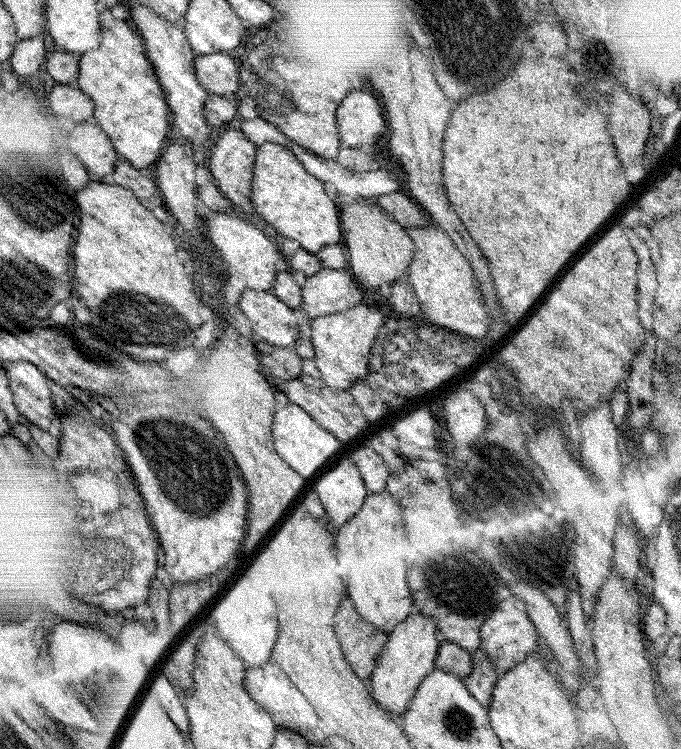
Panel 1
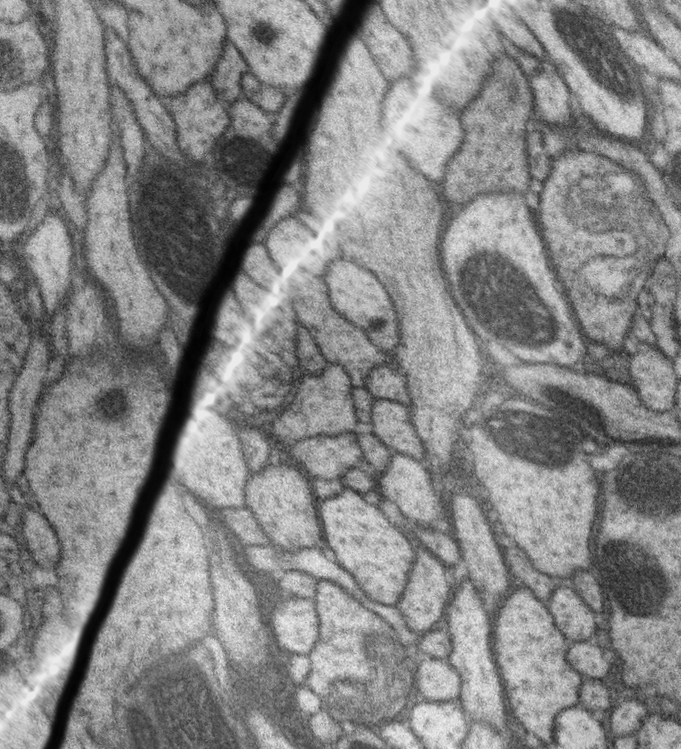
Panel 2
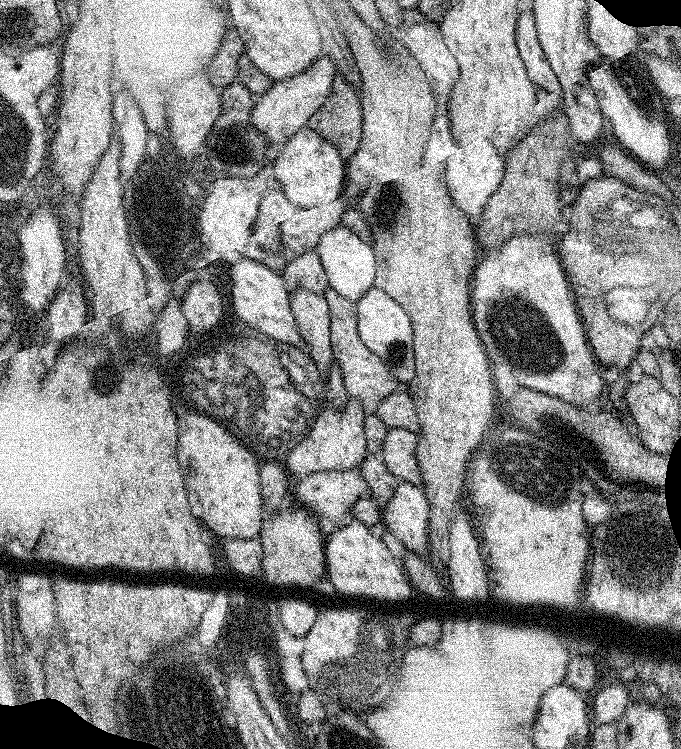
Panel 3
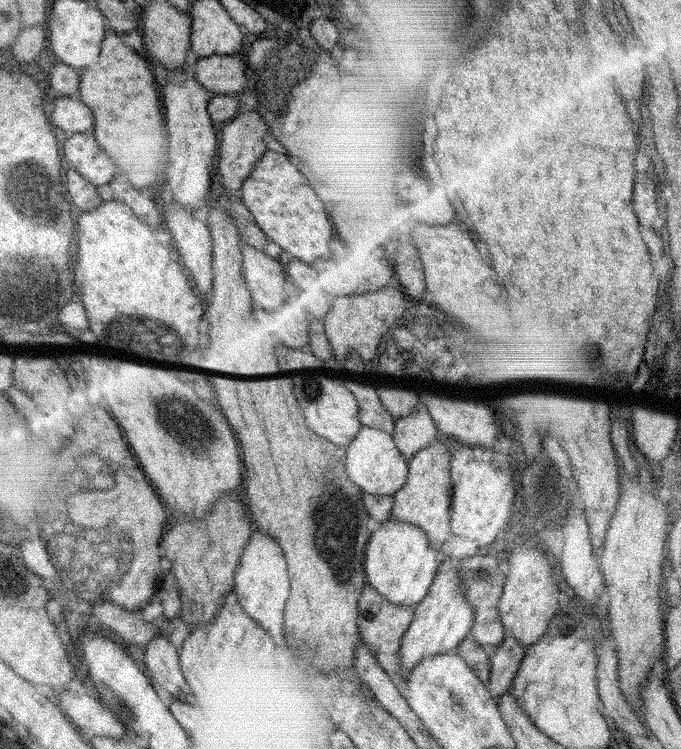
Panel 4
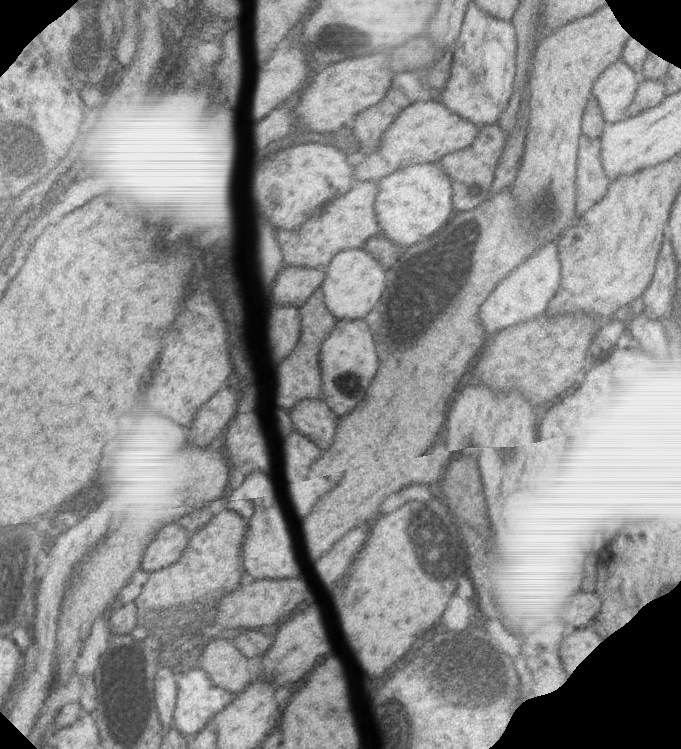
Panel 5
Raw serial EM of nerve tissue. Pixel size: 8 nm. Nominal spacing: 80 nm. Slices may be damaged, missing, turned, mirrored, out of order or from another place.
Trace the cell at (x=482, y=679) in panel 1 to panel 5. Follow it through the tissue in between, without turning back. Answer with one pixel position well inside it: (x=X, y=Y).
(x=413, y=53)

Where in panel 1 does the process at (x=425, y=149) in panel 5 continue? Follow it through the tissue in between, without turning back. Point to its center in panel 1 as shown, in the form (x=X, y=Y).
(x=411, y=652)

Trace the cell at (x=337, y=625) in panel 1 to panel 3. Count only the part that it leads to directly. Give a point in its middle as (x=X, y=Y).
(x=339, y=119)

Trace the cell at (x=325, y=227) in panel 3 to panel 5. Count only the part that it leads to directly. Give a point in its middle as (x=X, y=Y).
(x=344, y=221)

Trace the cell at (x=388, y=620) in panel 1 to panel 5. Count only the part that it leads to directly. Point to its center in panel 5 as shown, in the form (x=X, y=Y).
(x=415, y=202)

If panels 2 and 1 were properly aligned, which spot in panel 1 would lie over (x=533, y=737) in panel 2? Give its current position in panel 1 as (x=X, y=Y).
(x=122, y=22)

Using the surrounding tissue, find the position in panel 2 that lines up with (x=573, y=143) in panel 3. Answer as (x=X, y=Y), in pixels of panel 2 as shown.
(x=533, y=109)

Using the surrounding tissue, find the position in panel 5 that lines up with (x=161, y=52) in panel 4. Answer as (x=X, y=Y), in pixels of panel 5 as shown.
(x=257, y=724)

